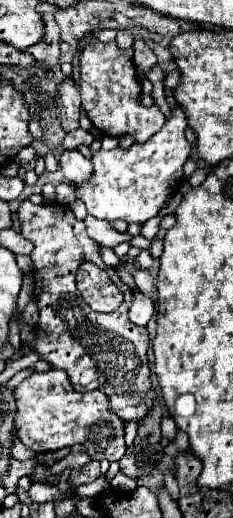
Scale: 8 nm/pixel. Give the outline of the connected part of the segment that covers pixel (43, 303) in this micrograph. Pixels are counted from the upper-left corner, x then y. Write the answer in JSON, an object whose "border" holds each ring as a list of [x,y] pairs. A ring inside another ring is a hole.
{"border":[[[23,201],[19,207],[19,221],[23,227],[21,235],[35,245],[31,253],[35,271],[35,301],[39,307],[39,325],[35,327],[35,353],[53,369],[63,369],[77,391],[101,389],[109,397],[111,413],[119,415],[123,423],[139,423],[153,407],[153,385],[147,359],[149,331],[147,327],[131,323],[127,317],[133,291],[121,283],[117,269],[103,263],[99,255],[99,243],[87,235],[83,221],[77,219],[67,205],[35,205],[31,201]],[[83,261],[95,263],[111,277],[111,281],[121,289],[125,297],[123,305],[111,313],[91,311],[83,297],[79,305],[75,275]]]}

